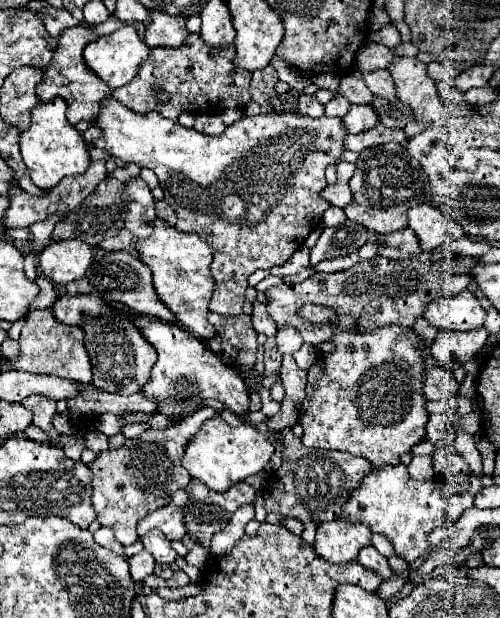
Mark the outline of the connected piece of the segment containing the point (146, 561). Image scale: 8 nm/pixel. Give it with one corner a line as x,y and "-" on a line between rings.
140,551
138,555
130,557
128,563
130,563
130,575
132,575
134,583
142,583
144,577
152,575
154,565
156,565
154,557
152,557
148,551

